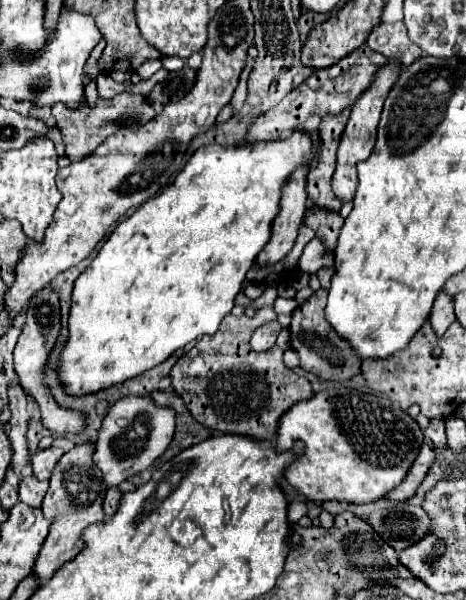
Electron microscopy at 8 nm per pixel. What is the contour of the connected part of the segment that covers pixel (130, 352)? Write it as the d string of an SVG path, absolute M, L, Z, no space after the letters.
M293 130L293 134L283 142L255 142L255 144L233 144L233 146L203 146L195 150L195 154L189 158L185 168L177 174L177 178L155 198L149 198L145 204L137 208L135 214L131 214L127 220L115 226L107 242L101 246L99 254L93 258L89 268L75 280L73 296L71 296L71 312L69 312L69 338L65 342L65 348L61 350L61 356L57 360L57 376L63 384L63 392L69 396L85 396L95 394L99 390L105 390L109 386L121 384L129 378L135 378L157 364L165 362L175 350L183 348L185 344L197 340L205 334L215 334L221 320L231 312L235 306L235 296L241 290L241 284L245 280L247 270L251 268L257 254L263 250L263 246L269 242L271 236L271 222L275 220L279 212L279 198L281 198L281 186L287 182L293 170L297 170L301 164L311 164L311 160L317 156L313 140L309 132Z

